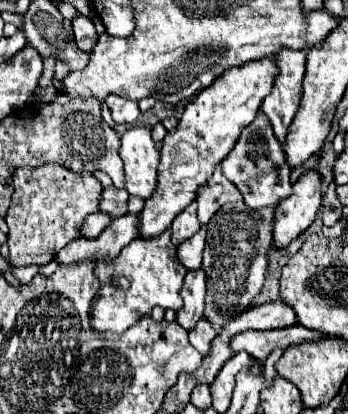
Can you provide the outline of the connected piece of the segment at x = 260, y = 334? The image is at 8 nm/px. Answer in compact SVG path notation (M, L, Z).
M293 325L287 329L273 329L273 331L245 331L231 339L229 347L233 353L247 351L253 359L267 359L275 347L289 347L303 341L317 341L323 339L325 333L307 329L303 325Z

